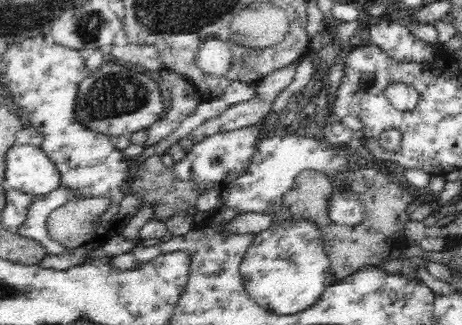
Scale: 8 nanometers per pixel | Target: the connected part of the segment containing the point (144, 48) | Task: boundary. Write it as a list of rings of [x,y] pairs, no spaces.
[[[128,43],[124,46],[113,45],[109,51],[107,60],[124,65],[138,65],[151,71],[159,71],[164,68],[159,56],[157,46],[139,45]]]

